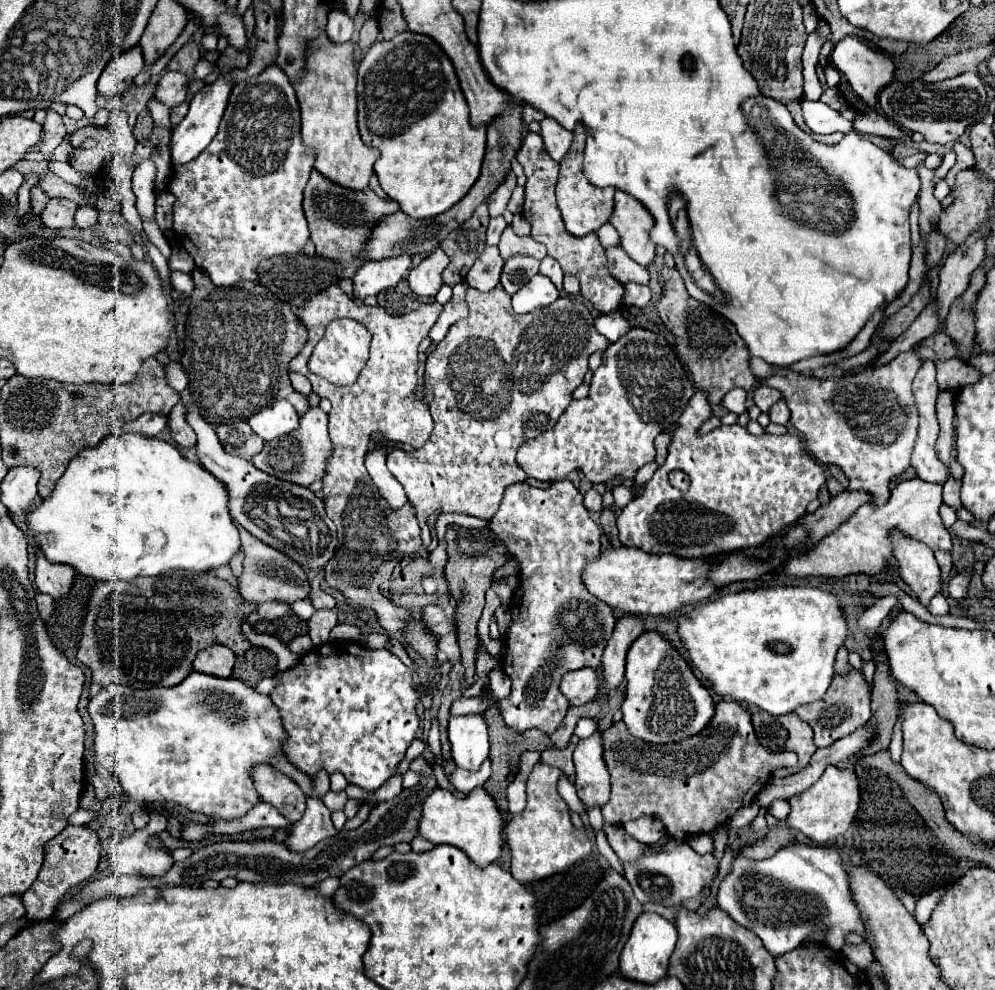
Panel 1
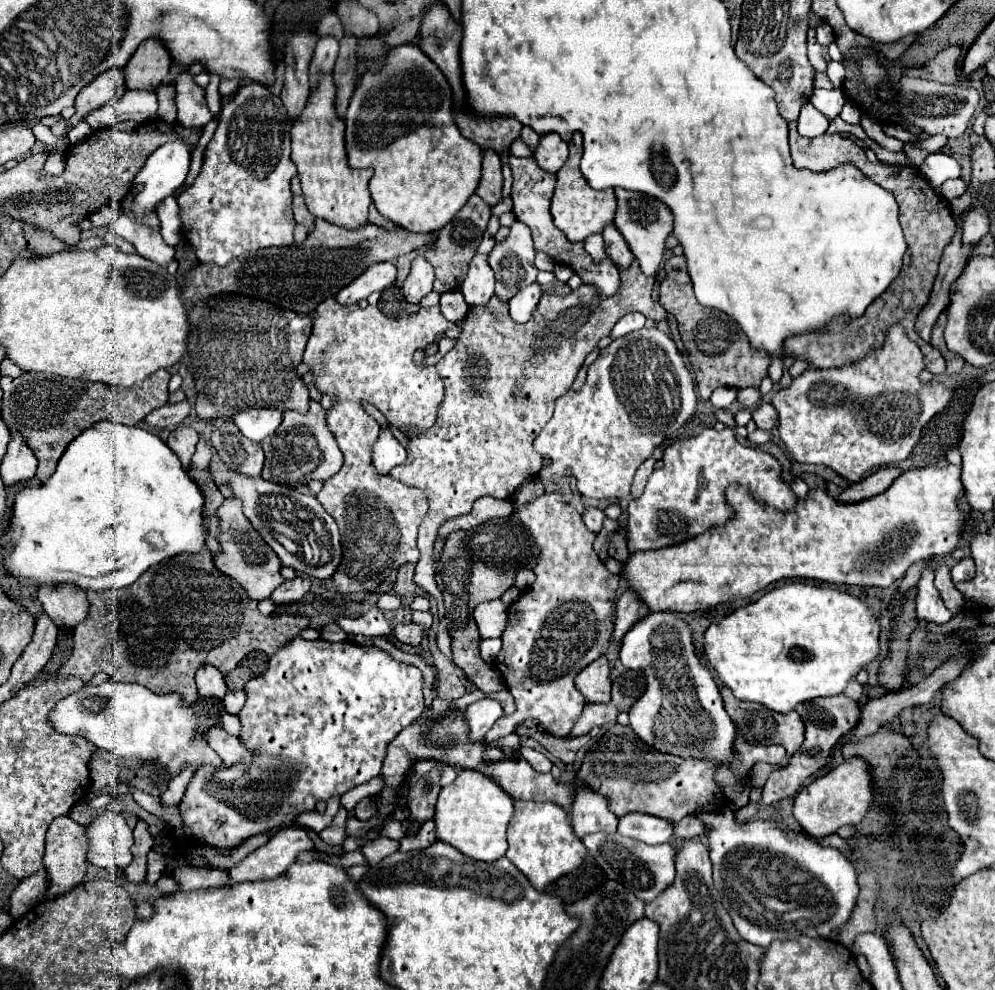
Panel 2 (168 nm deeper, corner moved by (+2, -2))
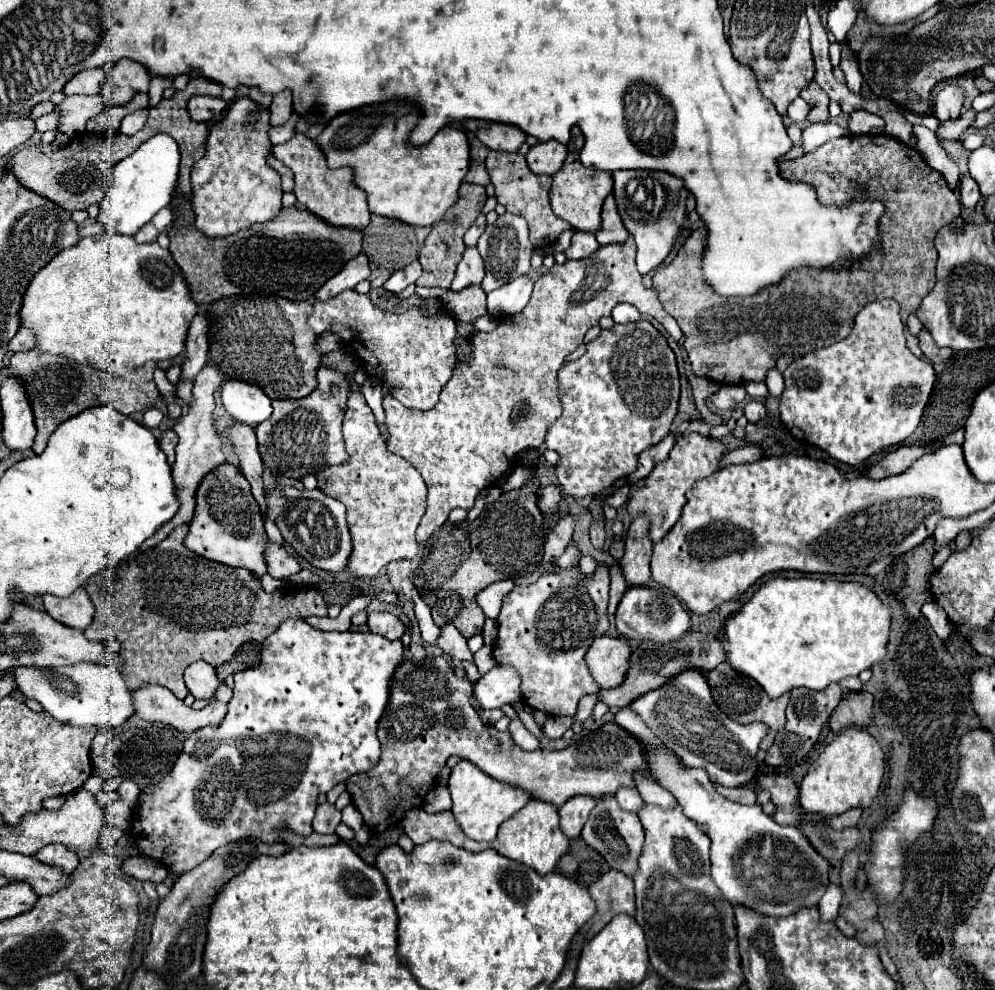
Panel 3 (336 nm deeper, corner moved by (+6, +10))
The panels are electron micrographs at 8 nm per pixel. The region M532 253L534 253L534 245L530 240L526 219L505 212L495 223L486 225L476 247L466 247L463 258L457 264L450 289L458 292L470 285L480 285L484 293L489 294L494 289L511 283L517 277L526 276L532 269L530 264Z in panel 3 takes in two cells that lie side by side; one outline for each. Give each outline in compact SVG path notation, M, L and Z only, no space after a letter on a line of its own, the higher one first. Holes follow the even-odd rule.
M505 212L504 215L497 218L495 223L486 225L485 231L476 244L476 249L479 250L479 255L483 259L485 275L480 286L486 294L502 285L511 283L517 277L526 276L532 269L530 259L534 253L534 245L530 240L527 221L519 215Z
M466 247L463 258L459 260L451 282L452 291L461 291L470 285L480 285L485 275L483 259L476 247Z

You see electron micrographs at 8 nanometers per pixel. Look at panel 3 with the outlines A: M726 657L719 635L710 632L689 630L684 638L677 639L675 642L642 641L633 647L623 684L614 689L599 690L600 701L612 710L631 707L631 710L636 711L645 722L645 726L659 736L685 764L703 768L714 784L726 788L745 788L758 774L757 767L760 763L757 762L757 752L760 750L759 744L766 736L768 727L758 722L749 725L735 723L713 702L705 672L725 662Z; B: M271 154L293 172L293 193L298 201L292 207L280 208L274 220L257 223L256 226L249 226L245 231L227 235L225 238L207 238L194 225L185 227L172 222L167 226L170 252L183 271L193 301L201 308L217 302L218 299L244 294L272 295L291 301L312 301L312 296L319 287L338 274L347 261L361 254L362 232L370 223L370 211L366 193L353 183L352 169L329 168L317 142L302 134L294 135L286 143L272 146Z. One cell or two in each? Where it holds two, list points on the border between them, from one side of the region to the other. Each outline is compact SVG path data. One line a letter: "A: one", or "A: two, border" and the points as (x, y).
A: two, border (704, 672), (698, 668), (684, 668), (665, 683), (635, 698), (628, 705)
B: two, border (298, 202), (330, 226), (347, 227), (362, 231)

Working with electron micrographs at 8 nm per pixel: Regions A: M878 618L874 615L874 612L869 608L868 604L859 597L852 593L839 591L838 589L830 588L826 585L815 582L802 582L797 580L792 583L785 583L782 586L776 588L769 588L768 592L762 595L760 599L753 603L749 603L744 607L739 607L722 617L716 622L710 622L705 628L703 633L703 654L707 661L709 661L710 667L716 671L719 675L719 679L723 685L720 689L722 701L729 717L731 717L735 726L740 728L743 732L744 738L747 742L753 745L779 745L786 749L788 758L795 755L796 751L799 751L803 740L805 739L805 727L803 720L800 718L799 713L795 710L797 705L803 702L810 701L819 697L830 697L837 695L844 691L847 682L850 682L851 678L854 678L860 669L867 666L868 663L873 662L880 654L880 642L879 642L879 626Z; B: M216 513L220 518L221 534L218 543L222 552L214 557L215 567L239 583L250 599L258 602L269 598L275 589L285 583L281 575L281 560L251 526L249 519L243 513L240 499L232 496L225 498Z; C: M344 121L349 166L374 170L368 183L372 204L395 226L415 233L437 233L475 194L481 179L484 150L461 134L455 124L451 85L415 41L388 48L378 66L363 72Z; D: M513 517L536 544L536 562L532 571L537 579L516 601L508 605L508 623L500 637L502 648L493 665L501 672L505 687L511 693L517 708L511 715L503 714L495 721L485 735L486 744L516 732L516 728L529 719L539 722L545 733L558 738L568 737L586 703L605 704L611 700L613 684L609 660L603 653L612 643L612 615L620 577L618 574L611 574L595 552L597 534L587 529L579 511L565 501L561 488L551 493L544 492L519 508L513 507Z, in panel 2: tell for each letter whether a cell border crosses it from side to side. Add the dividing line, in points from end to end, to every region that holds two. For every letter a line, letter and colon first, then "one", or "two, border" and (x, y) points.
A: two, border (723, 686), (741, 700), (758, 702), (776, 712), (793, 711)
B: one
C: one
D: two, border (603, 656), (601, 655), (587, 664), (573, 679), (576, 689), (586, 702)

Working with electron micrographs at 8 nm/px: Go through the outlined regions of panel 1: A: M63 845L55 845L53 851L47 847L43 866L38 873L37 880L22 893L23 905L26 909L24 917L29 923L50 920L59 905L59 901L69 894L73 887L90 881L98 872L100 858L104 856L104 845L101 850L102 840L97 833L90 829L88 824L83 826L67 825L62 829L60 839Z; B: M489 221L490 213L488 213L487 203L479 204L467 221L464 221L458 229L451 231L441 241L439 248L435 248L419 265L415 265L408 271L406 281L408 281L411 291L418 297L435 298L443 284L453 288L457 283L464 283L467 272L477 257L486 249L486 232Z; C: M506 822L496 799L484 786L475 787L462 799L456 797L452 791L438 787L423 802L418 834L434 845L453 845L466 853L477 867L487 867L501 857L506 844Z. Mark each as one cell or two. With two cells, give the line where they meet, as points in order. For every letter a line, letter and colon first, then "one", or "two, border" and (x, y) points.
A: one
B: two, border (440, 247), (448, 259), (441, 274), (443, 283)
C: one

